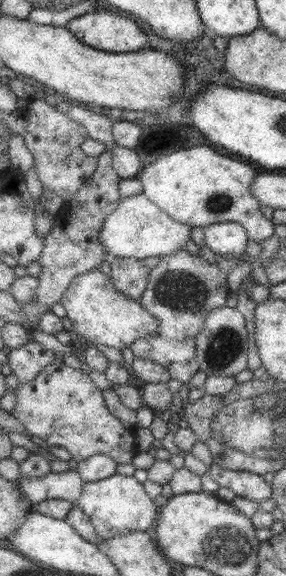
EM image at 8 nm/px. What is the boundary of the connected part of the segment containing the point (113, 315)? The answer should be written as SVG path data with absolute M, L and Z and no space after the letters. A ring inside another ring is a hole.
M94 269L72 277L59 302L66 311L75 336L94 345L104 344L122 351L138 338L156 335L158 328L157 321L144 312L138 301L124 295L114 288L109 276Z

